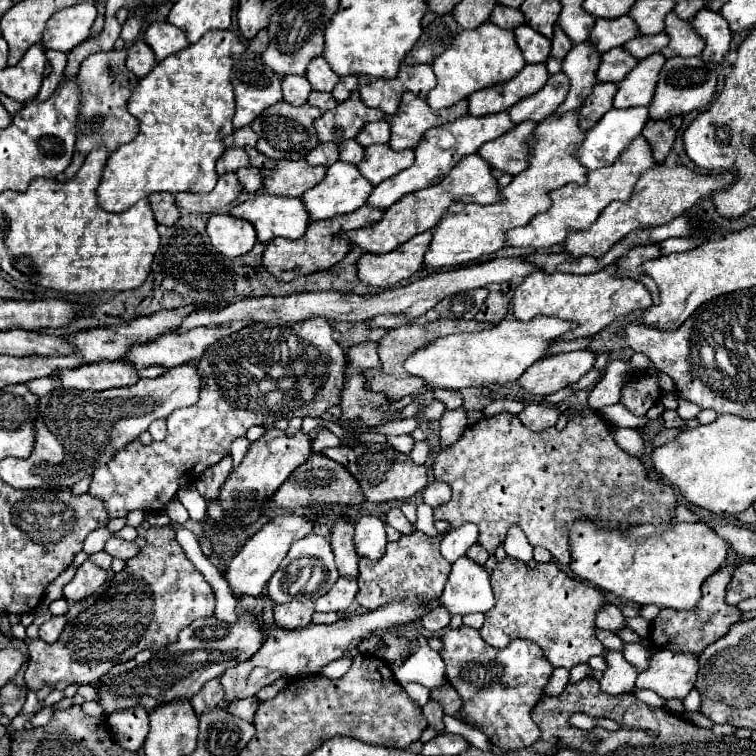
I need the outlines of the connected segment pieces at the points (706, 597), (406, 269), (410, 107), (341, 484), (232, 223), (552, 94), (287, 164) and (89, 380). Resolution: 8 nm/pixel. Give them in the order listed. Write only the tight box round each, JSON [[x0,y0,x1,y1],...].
[[650,565,740,655],[358,231,432,289],[390,93,468,151],[270,453,364,509],[208,215,258,257],[508,73,570,123],[264,159,326,197],[58,361,162,391]]

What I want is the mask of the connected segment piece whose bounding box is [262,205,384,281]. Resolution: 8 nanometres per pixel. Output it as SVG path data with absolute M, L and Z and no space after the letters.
M364 205L364 207L360 207L358 211L354 211L350 215L324 219L324 221L312 221L306 235L298 241L290 241L290 239L282 239L282 237L272 239L270 245L264 251L264 257L262 257L264 267L280 281L292 281L300 275L310 275L310 273L316 273L316 271L330 269L338 261L342 261L344 255L352 249L352 243L348 239L344 239L342 233L352 231L352 229L360 229L360 227L368 227L368 225L380 221L382 217L384 217L384 209Z

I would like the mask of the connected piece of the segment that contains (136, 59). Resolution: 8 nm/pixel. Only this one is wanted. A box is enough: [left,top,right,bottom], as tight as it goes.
[126,41,156,77]

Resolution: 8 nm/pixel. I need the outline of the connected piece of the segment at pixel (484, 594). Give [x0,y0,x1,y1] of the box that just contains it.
[440,557,494,615]

